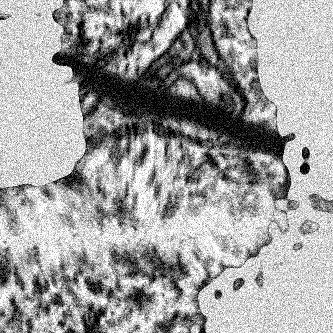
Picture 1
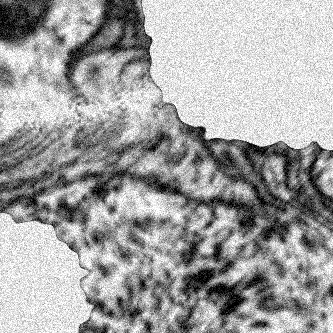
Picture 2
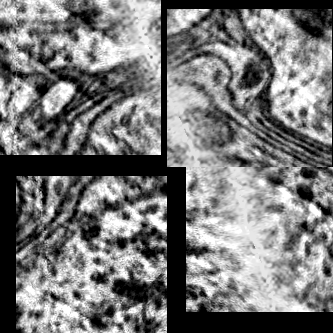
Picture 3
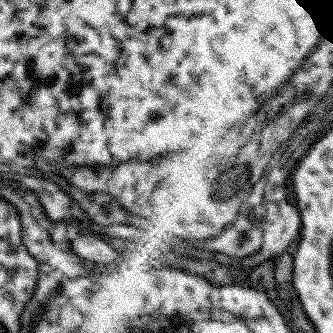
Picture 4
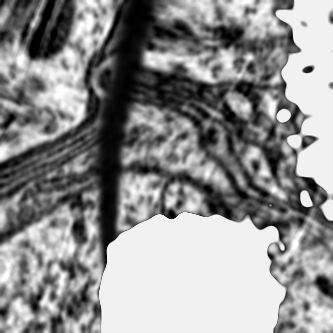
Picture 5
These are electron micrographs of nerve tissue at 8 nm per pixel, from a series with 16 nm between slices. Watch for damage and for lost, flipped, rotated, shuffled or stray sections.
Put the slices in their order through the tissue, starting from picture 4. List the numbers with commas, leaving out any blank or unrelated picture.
4, 2, 5, 3, 1

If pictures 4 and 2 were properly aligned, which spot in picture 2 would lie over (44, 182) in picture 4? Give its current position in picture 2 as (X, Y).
(274, 194)

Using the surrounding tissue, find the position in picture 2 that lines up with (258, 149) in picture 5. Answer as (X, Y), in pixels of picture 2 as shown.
(278, 156)

